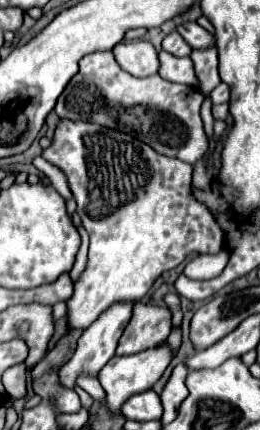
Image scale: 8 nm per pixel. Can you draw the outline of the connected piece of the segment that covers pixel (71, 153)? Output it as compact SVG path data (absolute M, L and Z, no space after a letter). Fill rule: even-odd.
M61 121L53 145L43 151L43 157L57 165L69 181L69 189L77 201L77 215L87 229L91 243L87 253L87 265L77 281L73 281L73 295L67 305L67 329L87 329L103 311L115 303L133 303L147 295L155 279L163 271L177 267L191 253L219 253L223 247L223 233L211 219L207 207L191 197L191 173L193 167L173 157L155 153L139 139L103 129L101 125L81 121Z

